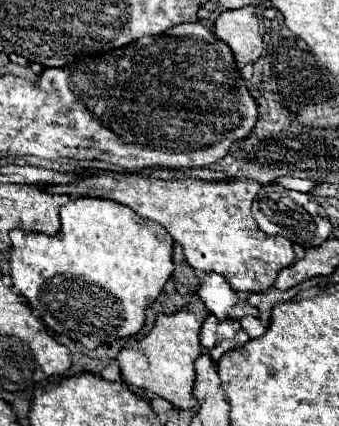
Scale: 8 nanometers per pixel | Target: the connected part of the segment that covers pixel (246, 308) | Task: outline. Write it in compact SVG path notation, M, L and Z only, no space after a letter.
M206 275L202 281L202 287L198 291L200 299L206 303L210 313L218 317L220 321L226 319L242 319L246 315L258 317L258 309L248 303L248 299L242 299L240 293L236 293L228 281L222 275Z

